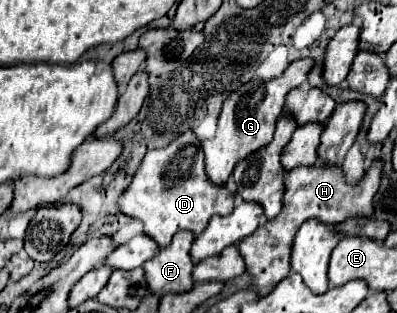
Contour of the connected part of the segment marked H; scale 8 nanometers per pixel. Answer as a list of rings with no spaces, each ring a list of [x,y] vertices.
[[[379,161],[371,165],[367,175],[357,185],[345,183],[341,167],[321,169],[321,165],[313,165],[313,167],[301,167],[289,171],[285,175],[285,195],[283,195],[281,213],[237,243],[239,255],[245,261],[245,271],[253,277],[253,289],[257,291],[257,297],[265,297],[267,293],[271,293],[273,287],[289,275],[291,271],[289,247],[293,243],[293,233],[297,233],[297,229],[305,221],[317,219],[327,225],[339,225],[347,221],[347,217],[371,217],[373,215],[371,203],[373,203],[373,193],[377,193],[379,177],[381,177]]]

